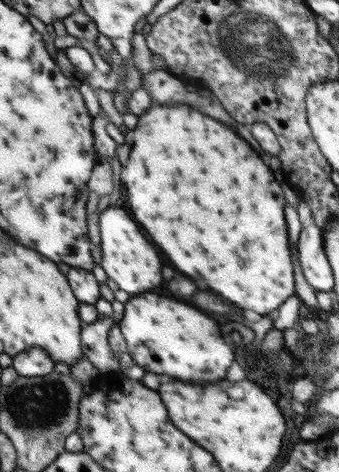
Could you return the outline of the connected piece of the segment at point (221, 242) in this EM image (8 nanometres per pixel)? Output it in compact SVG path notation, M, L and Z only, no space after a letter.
M153 103L139 116L133 133L133 147L123 169L123 183L129 207L151 241L165 253L175 269L203 283L235 303L247 314L260 318L277 309L295 294L295 277L290 256L287 222L283 215L285 196L271 169L257 151L221 121L180 103Z

